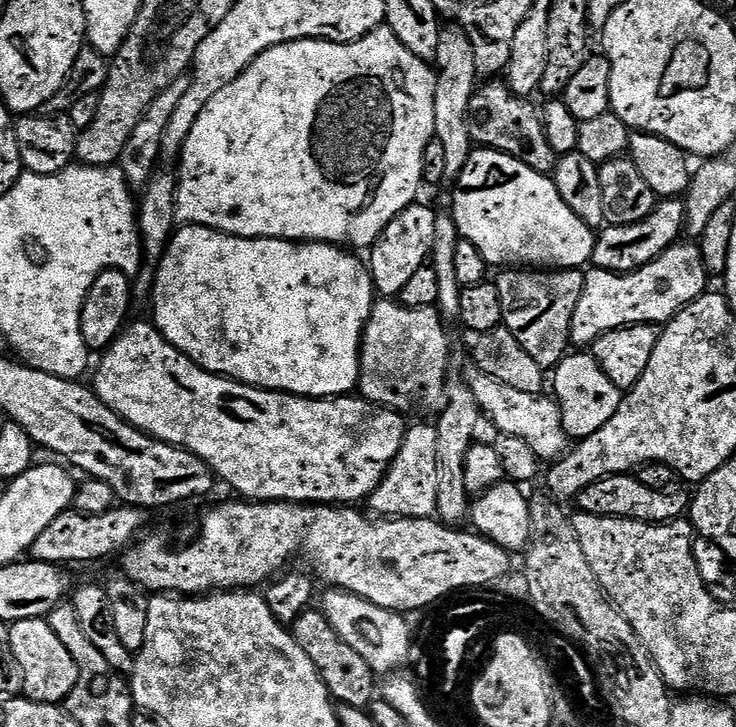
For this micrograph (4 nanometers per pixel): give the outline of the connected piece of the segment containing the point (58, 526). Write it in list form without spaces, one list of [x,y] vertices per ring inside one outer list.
[[[113,506],[102,514],[90,514],[69,510],[58,514],[38,538],[34,538],[30,556],[47,564],[88,564],[91,560],[104,560],[107,556],[123,553],[145,531],[145,513],[131,506]]]

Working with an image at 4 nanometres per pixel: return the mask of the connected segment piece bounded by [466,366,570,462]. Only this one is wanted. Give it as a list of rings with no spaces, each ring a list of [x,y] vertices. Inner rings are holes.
[[[475,366],[469,368],[466,381],[477,399],[477,406],[497,427],[501,436],[522,438],[522,442],[526,442],[526,446],[534,450],[541,462],[555,462],[561,459],[562,453],[569,447],[570,437],[564,433],[560,406],[555,399],[548,397],[547,400],[547,395],[544,394],[522,394],[522,390],[514,390],[498,383],[494,378],[482,374]]]

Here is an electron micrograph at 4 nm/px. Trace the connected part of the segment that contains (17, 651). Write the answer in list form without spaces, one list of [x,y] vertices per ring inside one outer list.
[[[47,619],[15,621],[8,633],[13,661],[24,680],[23,695],[39,704],[63,705],[78,682],[78,666],[74,666],[74,658],[70,658],[58,634],[50,630]]]

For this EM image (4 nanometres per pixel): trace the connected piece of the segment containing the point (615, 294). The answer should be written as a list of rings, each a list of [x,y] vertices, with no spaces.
[[[684,243],[673,244],[656,260],[633,272],[607,272],[589,267],[584,272],[584,293],[578,298],[578,306],[574,306],[574,318],[570,322],[571,343],[591,346],[602,334],[631,324],[663,326],[690,302],[703,296],[710,277],[702,262],[699,243]]]

